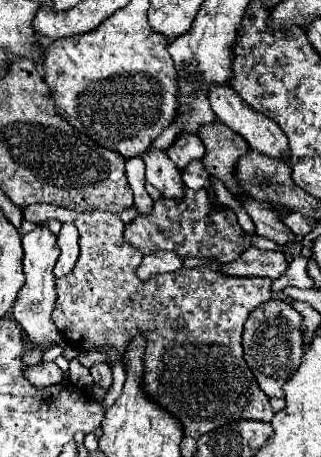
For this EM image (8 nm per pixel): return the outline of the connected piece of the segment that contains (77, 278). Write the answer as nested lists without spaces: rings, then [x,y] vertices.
[[[36,203],[22,210],[24,220],[38,224],[50,218],[74,224],[80,232],[80,258],[70,272],[70,276],[56,278],[56,308],[52,312],[52,322],[60,330],[66,342],[76,350],[100,350],[104,344],[116,346],[120,356],[134,334],[144,332],[148,346],[144,354],[144,392],[172,412],[182,424],[184,434],[190,438],[200,438],[202,434],[230,424],[232,420],[262,420],[270,422],[274,410],[268,404],[268,396],[260,390],[252,370],[242,356],[242,330],[244,322],[254,308],[272,298],[270,278],[242,278],[226,276],[216,262],[198,268],[180,268],[178,272],[166,272],[152,276],[142,282],[136,276],[136,268],[142,254],[126,244],[122,230],[124,222],[118,214],[110,212],[72,212],[58,208],[54,204]]]

